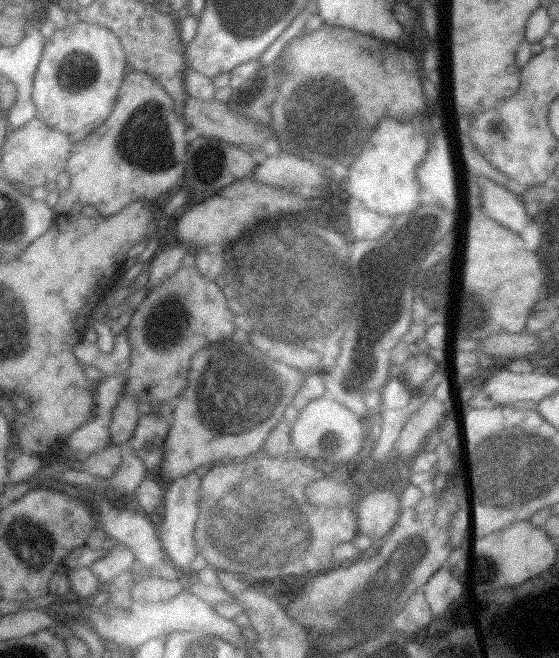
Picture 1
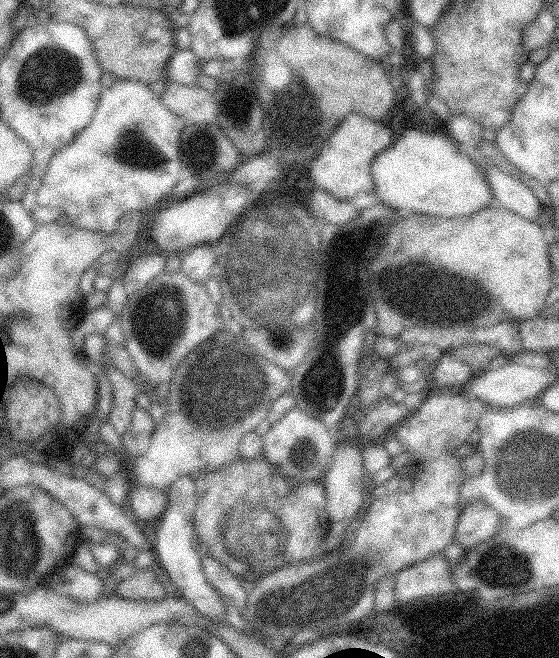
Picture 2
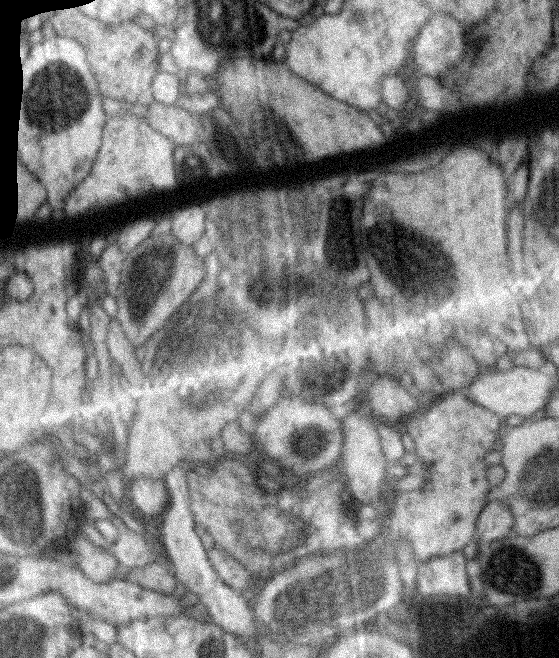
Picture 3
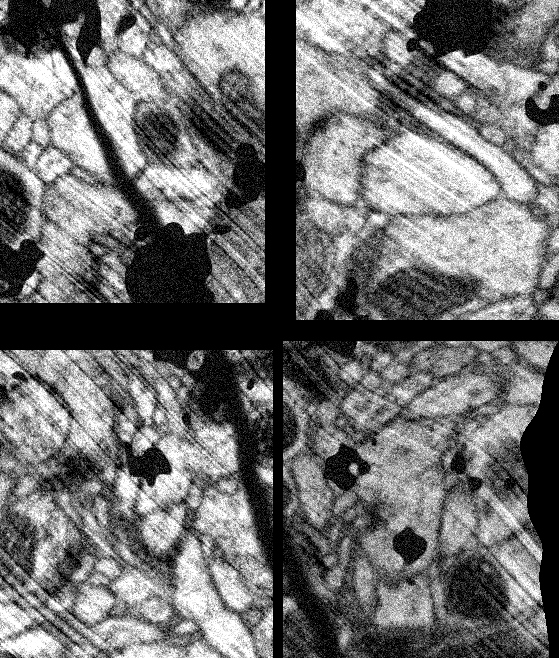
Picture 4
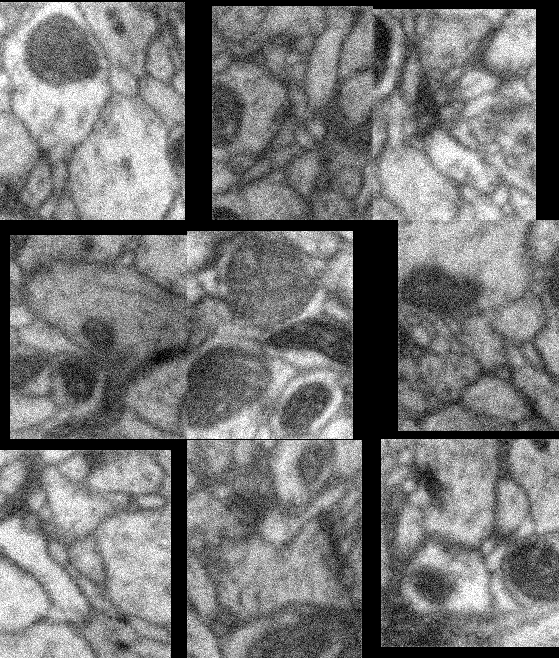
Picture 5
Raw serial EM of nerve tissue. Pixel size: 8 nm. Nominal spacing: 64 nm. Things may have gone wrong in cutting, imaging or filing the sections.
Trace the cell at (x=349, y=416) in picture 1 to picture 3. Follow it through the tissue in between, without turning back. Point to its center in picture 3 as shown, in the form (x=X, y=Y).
(x=300, y=436)

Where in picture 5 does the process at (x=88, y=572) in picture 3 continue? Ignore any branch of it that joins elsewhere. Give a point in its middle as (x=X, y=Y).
(x=302, y=174)

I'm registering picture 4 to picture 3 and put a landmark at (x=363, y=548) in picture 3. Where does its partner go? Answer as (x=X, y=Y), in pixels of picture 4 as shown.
(x=326, y=595)

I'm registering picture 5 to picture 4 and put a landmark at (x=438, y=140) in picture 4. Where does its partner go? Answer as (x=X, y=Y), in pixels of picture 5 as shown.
(x=11, y=559)

